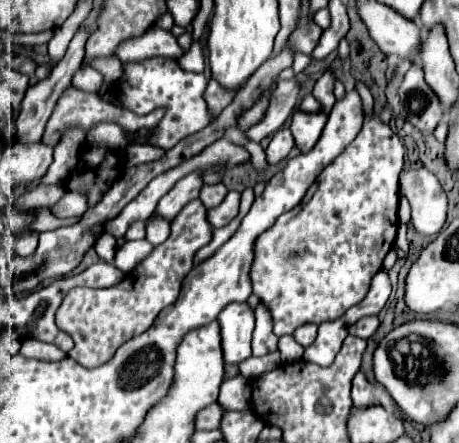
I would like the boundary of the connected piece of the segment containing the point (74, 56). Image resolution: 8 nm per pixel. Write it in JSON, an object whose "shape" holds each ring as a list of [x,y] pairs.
{"shape":[[[78,27],[76,35],[72,37],[72,41],[70,41],[70,45],[68,45],[66,55],[64,55],[62,61],[54,67],[50,79],[40,81],[40,83],[36,83],[34,87],[30,87],[30,89],[26,91],[26,97],[24,97],[24,101],[22,101],[22,111],[20,111],[18,119],[16,119],[16,137],[18,137],[20,143],[38,143],[38,141],[42,139],[42,131],[44,131],[44,127],[46,127],[46,121],[50,119],[50,111],[54,109],[54,103],[58,101],[58,95],[70,85],[70,79],[72,79],[74,71],[80,69],[80,65],[82,65],[82,59],[84,59],[84,45],[86,45],[88,35],[90,35],[90,33],[88,33],[84,27]]]}

